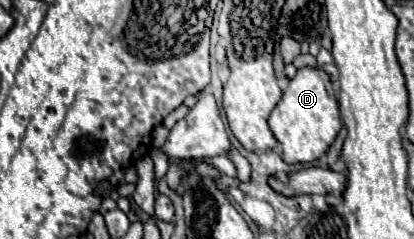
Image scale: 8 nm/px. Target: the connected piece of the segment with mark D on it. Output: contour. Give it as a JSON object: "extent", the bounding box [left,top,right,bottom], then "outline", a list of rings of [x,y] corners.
{"extent":[269,67,343,163],"outline":[[[309,67],[299,69],[289,81],[289,87],[283,91],[283,99],[271,111],[269,127],[283,147],[285,163],[311,163],[321,159],[343,127],[337,109],[337,93],[327,73]]]}

